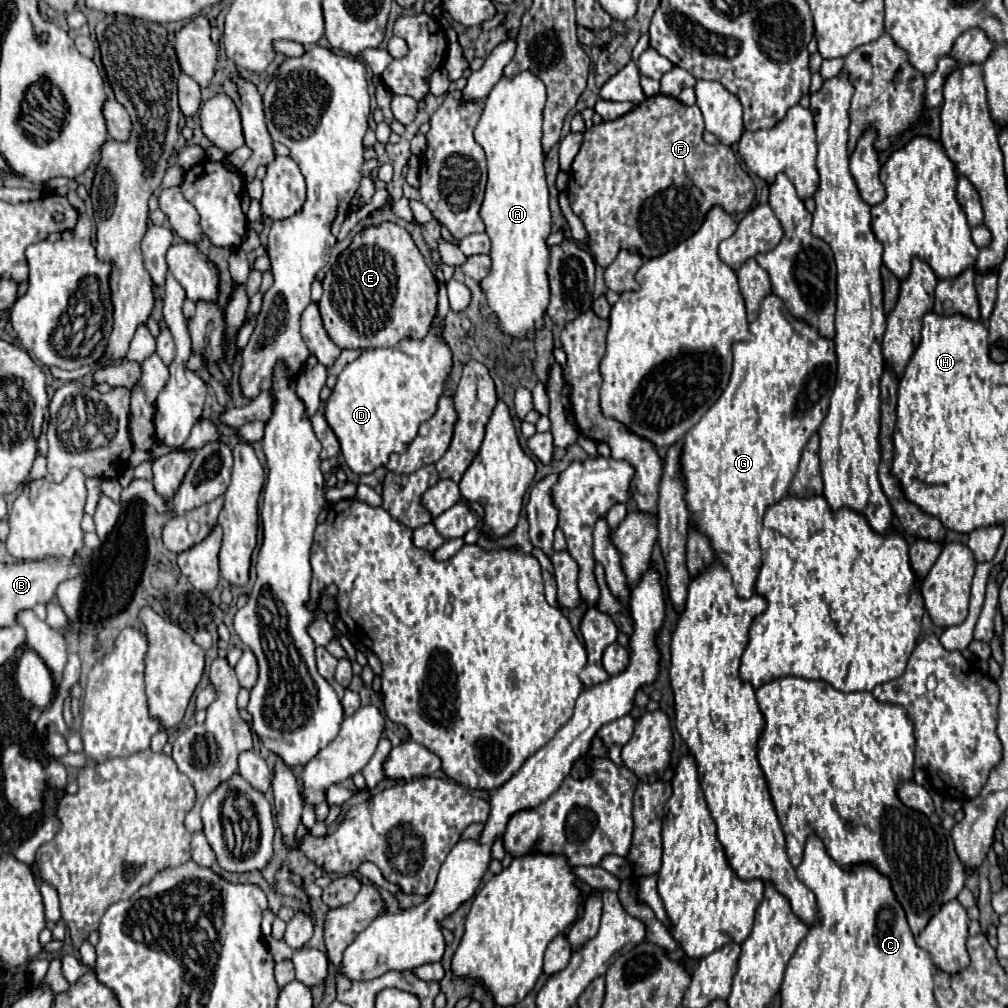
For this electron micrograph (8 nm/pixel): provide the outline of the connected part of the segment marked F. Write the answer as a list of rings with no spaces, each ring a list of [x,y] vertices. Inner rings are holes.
[[[664,94],[650,96],[642,104],[638,104],[632,112],[628,112],[626,116],[620,116],[616,120],[606,120],[606,122],[602,122],[598,126],[592,126],[590,130],[584,132],[584,140],[582,140],[580,152],[576,154],[576,158],[572,162],[572,168],[570,168],[568,200],[570,200],[570,206],[572,206],[574,214],[584,222],[584,228],[588,232],[588,250],[592,252],[592,256],[594,256],[598,266],[606,268],[608,264],[612,264],[612,260],[616,258],[616,254],[620,250],[628,250],[628,252],[640,254],[642,258],[656,258],[656,256],[676,248],[676,244],[682,244],[684,240],[688,240],[692,234],[696,234],[700,230],[700,224],[704,222],[706,214],[714,206],[724,208],[728,214],[740,214],[740,212],[746,212],[752,206],[754,182],[748,176],[748,172],[742,168],[742,164],[738,162],[734,150],[730,146],[724,146],[724,144],[706,144],[702,140],[702,132],[704,132],[704,118],[702,118],[700,108],[698,106],[684,106],[676,98],[664,96]]]

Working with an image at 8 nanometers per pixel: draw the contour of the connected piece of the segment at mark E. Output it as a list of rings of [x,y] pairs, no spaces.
[[[384,222],[378,228],[362,230],[348,246],[348,250],[340,254],[338,262],[326,272],[322,286],[324,286],[324,294],[322,294],[322,300],[318,302],[320,316],[328,336],[342,350],[344,348],[352,348],[352,350],[392,348],[406,336],[424,338],[436,314],[438,282],[432,276],[430,268],[426,266],[418,248],[414,246],[410,234],[392,222]]]

